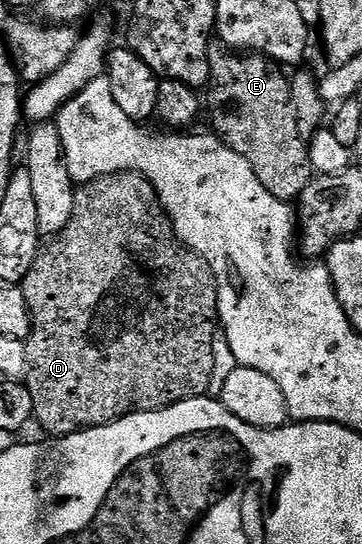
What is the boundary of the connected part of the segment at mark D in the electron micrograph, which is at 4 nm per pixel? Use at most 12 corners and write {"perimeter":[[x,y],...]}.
{"perimeter":[[113,173],[20,282],[51,438],[205,397],[218,280]]}

